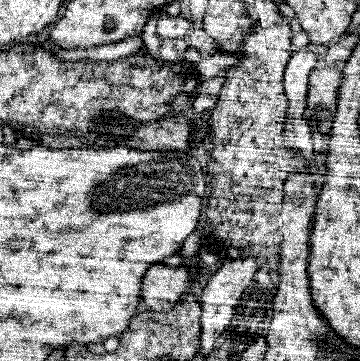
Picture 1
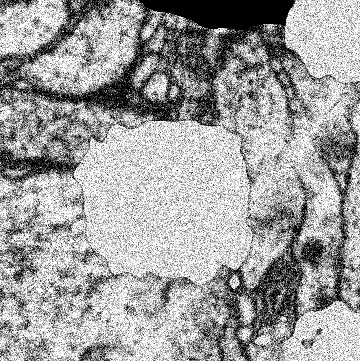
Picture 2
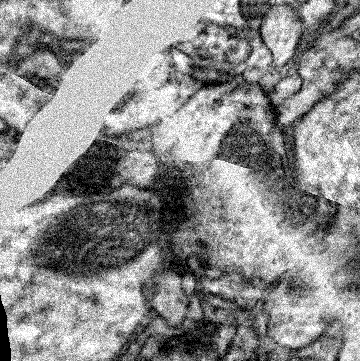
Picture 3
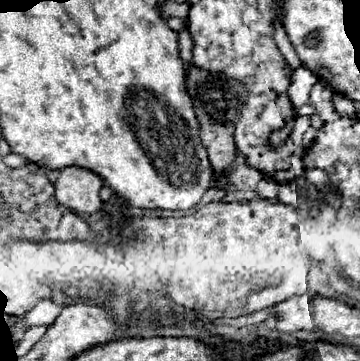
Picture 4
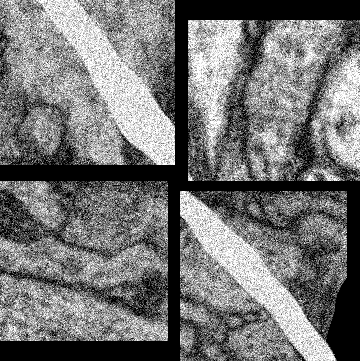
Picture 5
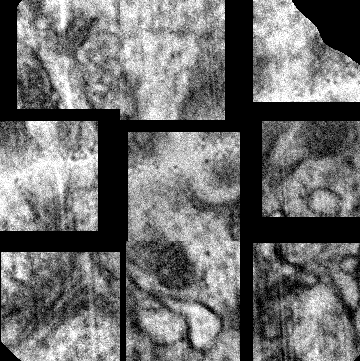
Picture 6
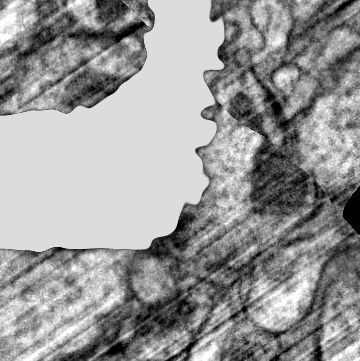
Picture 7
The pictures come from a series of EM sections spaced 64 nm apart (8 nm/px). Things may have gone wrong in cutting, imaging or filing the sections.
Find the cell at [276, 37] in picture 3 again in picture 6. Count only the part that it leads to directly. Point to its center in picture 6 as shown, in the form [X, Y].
[203, 326]

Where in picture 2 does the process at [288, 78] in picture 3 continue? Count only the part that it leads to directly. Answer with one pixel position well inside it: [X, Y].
[337, 139]

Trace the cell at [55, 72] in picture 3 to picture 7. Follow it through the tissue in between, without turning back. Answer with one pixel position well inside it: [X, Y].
[62, 79]

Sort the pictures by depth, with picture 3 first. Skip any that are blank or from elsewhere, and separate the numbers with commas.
3, 7, 6, 4, 1, 5, 2

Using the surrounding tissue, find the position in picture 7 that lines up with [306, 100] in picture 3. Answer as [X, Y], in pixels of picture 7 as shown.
[307, 93]

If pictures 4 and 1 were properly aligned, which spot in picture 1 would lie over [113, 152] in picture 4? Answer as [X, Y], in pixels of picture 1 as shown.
[130, 242]

